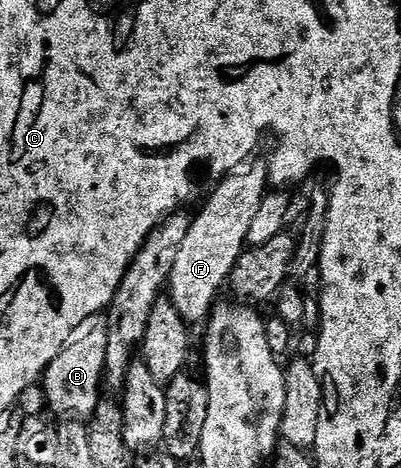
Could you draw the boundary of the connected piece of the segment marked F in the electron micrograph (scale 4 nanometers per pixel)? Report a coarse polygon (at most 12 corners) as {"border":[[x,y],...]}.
{"border":[[267,168],[219,182],[191,218],[168,298],[209,320],[268,194]]}

